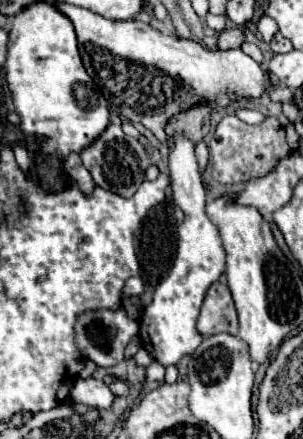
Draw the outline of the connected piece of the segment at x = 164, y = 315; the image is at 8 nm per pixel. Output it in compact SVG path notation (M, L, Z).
M183 134L175 138L175 146L169 152L169 170L171 170L171 188L175 204L185 212L185 220L179 226L177 234L177 256L169 276L155 288L153 302L145 308L141 316L141 344L159 364L171 366L177 364L185 354L193 354L203 342L203 334L197 330L199 310L209 286L219 280L225 272L225 250L219 240L219 232L205 212L205 188L201 172L195 160L195 144L189 142Z

